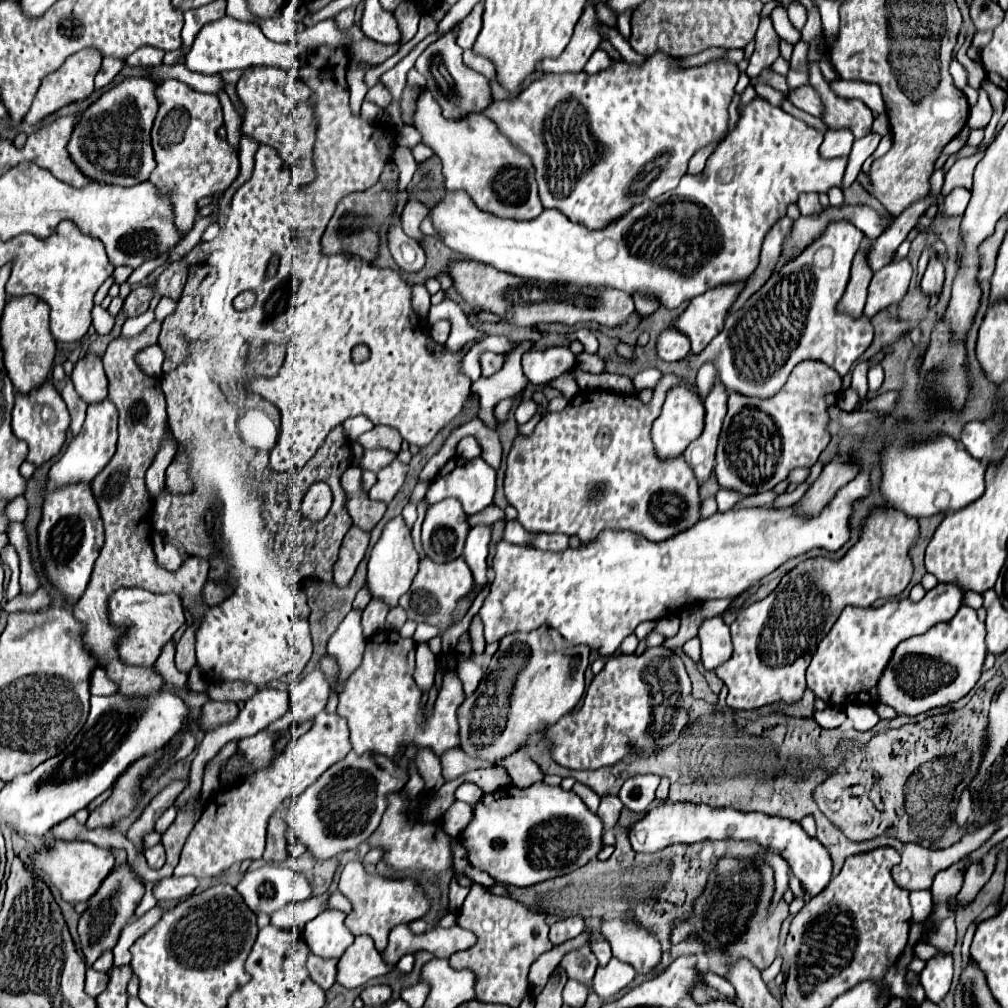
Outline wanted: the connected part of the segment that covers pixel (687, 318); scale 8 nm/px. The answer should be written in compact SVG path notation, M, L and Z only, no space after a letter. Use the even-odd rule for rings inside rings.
M743 283L721 285L695 297L675 323L675 329L691 339L691 351L699 353L723 329L725 313L735 301Z

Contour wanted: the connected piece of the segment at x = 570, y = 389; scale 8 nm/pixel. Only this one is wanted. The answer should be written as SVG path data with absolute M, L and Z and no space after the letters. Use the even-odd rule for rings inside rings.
M575 367L567 369L567 373L559 375L559 379L549 381L549 385L555 387L555 389L559 389L565 399L573 399L573 397L579 393L579 385L577 385L577 381L575 381Z

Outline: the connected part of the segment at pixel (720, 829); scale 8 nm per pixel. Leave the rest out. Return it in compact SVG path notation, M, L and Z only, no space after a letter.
M663 801L651 807L643 819L629 829L629 839L635 851L653 853L665 849L671 843L697 843L705 839L735 839L735 841L757 841L783 855L791 865L793 875L803 883L809 895L817 895L825 889L831 879L831 857L815 837L809 837L805 829L785 817L771 817L759 811L737 811L731 807L711 807L703 803L671 803Z

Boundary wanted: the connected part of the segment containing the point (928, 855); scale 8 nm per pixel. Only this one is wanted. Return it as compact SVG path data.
M993 821L993 823L981 827L981 829L973 831L973 833L967 833L961 841L957 841L955 845L951 845L951 847L947 847L947 849L927 849L927 847L921 847L921 845L917 845L917 843L907 843L907 845L903 847L903 853L901 853L901 863L891 869L893 881L895 881L899 887L907 889L907 891L929 889L929 887L931 887L931 881L933 881L933 875L935 875L937 871L947 869L949 865L957 863L957 861L959 861L961 857L965 857L967 853L979 849L979 847L997 831L997 827L999 827L997 821Z

